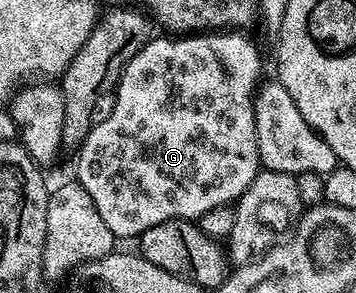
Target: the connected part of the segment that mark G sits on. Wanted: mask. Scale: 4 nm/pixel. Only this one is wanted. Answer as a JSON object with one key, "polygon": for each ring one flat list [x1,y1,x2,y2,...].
{"polygon":[[197,32,191,36,160,36,145,42,143,48,126,64,120,74,120,81,114,91,116,99,114,108,106,120,95,123,86,140,79,148,76,158,75,181,79,182,86,192,90,192,90,200,94,200,94,208,98,208,98,216,106,220,106,228,115,234,117,239,135,239,146,232,146,228,154,228,154,224,162,224,171,218,187,218,199,220,204,213,218,206,235,203,246,192,254,176,262,169,258,140,254,128,254,110,252,99,258,86,256,80,260,76,260,54,254,43,244,32]]}

